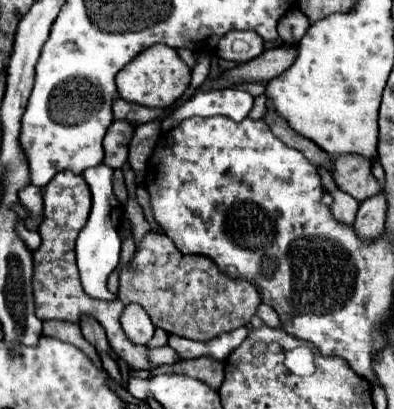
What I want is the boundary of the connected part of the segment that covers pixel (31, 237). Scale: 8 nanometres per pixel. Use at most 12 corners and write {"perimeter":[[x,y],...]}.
{"perimeter":[[19,222],[19,234],[23,242],[33,250],[39,248],[41,236],[33,230],[27,230]]}

